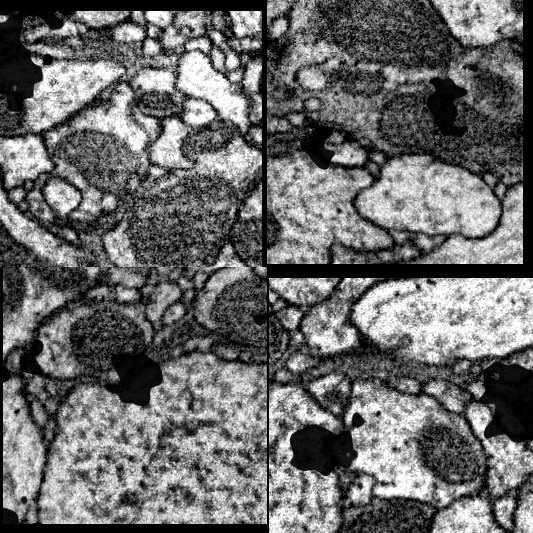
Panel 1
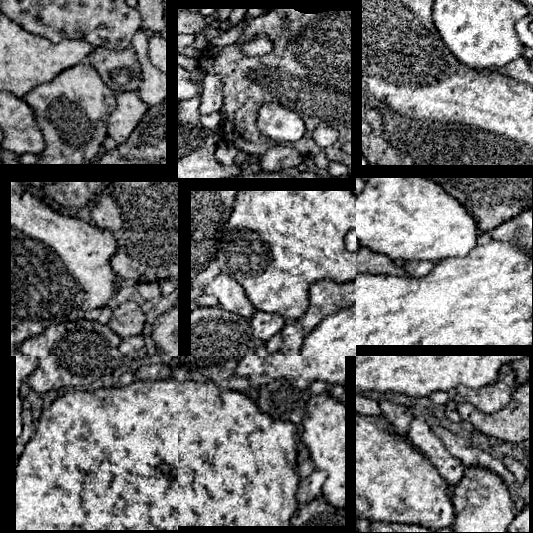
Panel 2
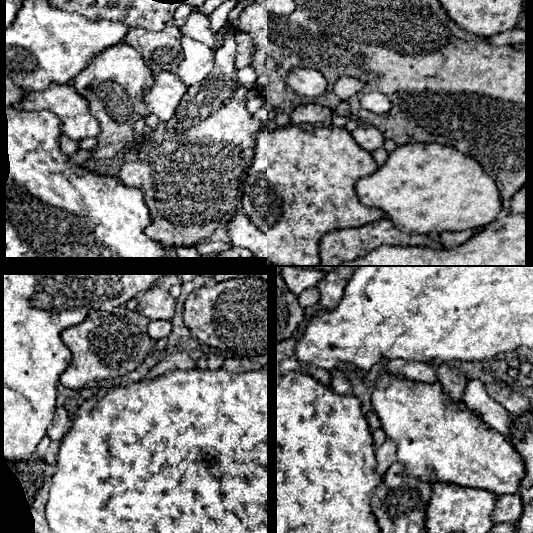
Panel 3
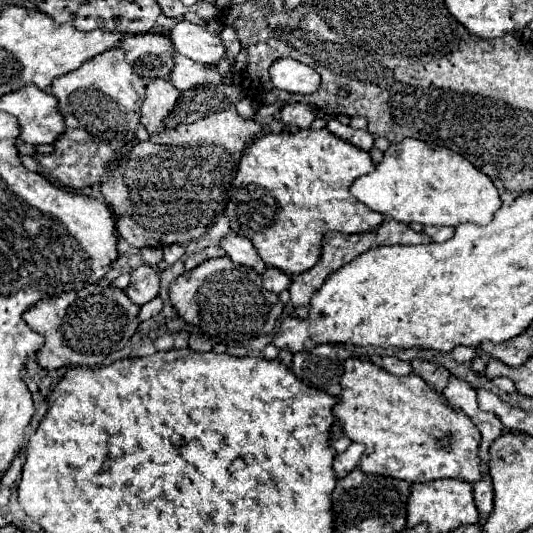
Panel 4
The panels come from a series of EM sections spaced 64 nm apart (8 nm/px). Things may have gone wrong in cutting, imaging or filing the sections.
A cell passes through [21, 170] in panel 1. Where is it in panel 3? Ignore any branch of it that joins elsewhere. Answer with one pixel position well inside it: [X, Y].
[64, 100]

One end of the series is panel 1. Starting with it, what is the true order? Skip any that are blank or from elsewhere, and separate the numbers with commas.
1, 4, 2, 3

